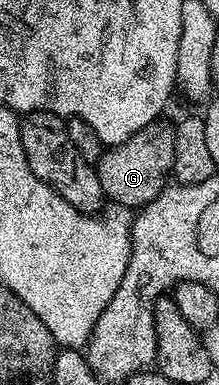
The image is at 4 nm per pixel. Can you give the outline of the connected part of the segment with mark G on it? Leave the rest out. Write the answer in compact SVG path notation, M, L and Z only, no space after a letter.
M159 120L140 128L127 142L103 149L96 163L103 195L113 205L141 208L148 205L166 189L174 172L176 136L174 126Z

